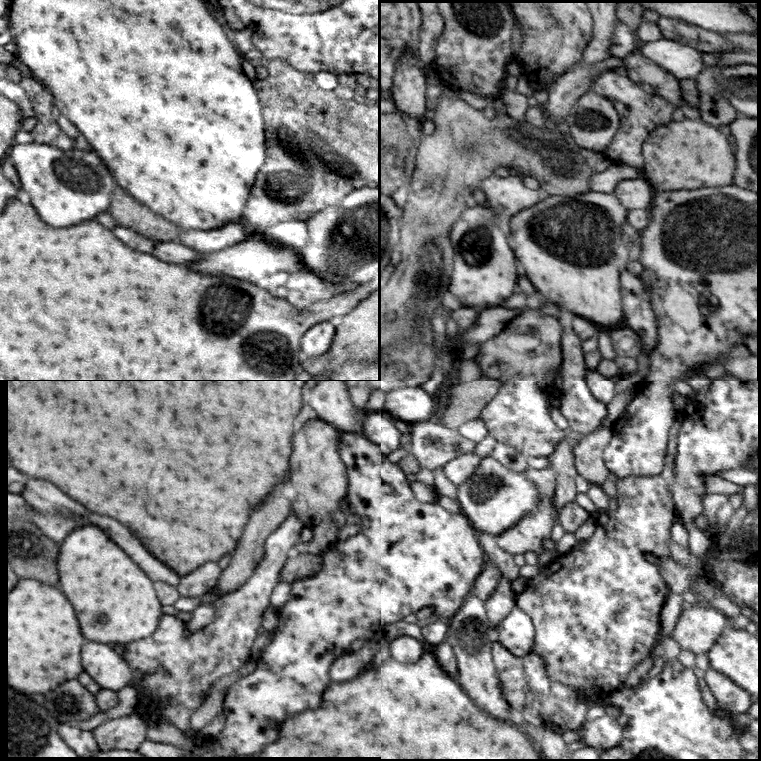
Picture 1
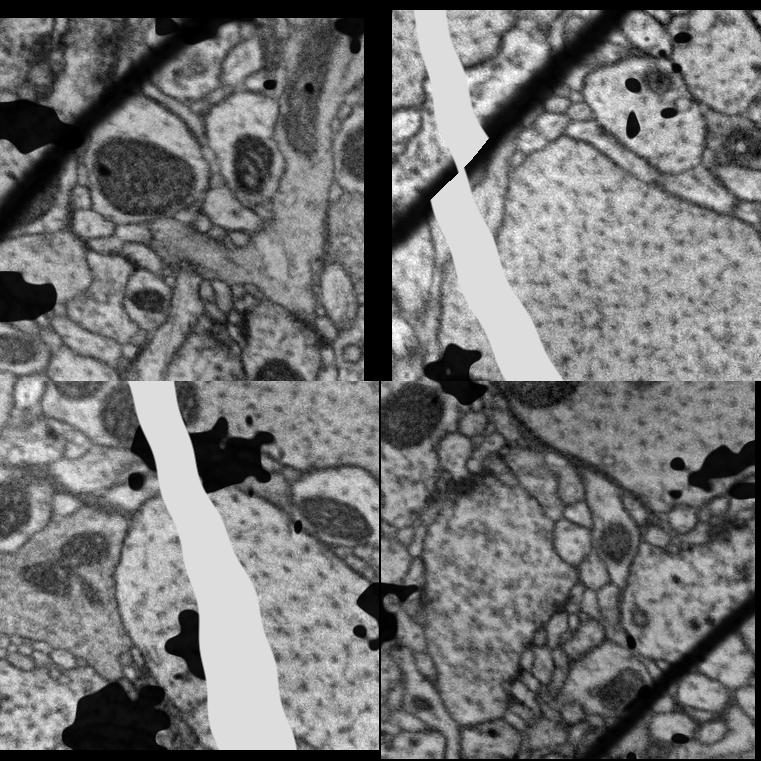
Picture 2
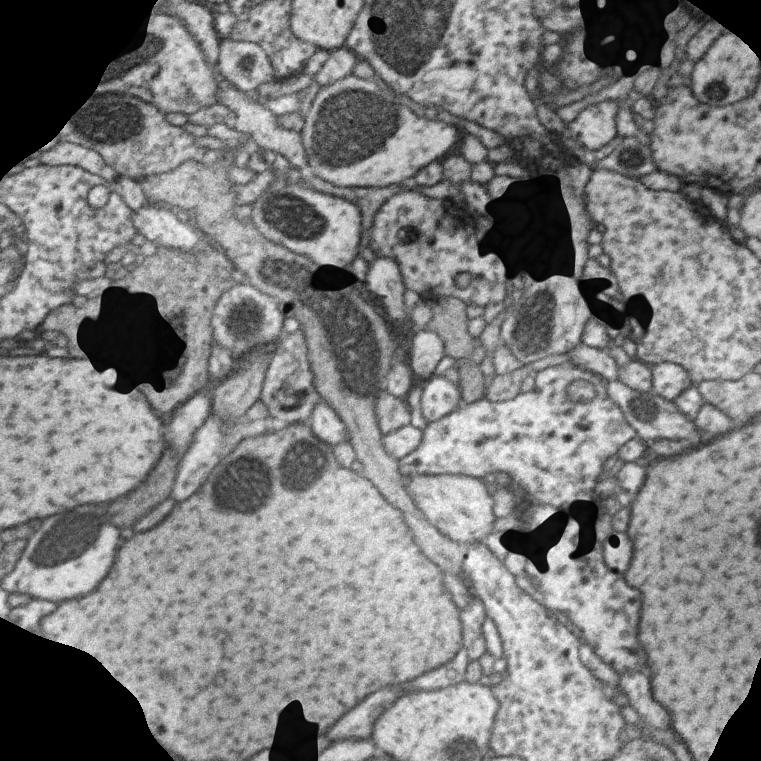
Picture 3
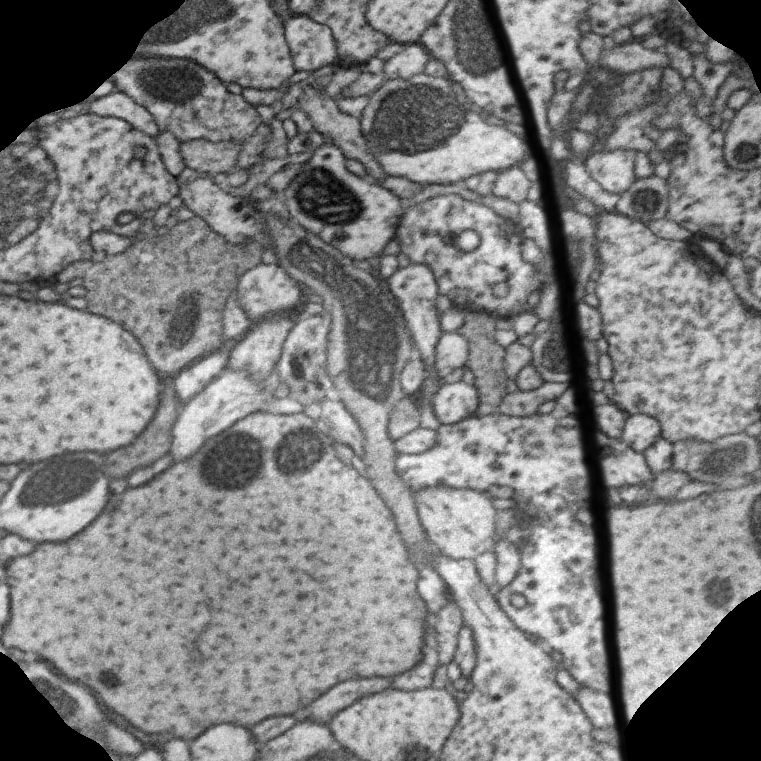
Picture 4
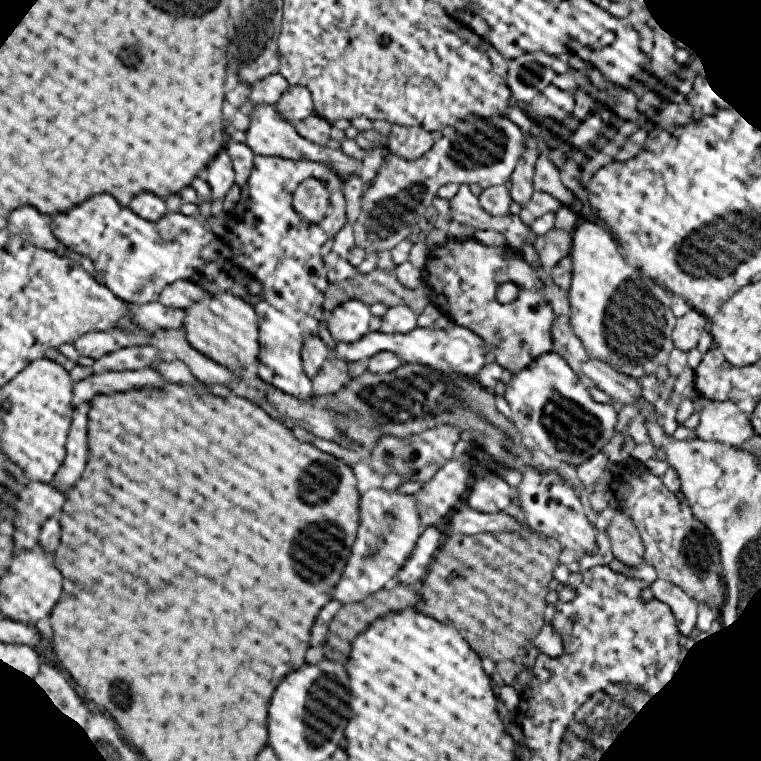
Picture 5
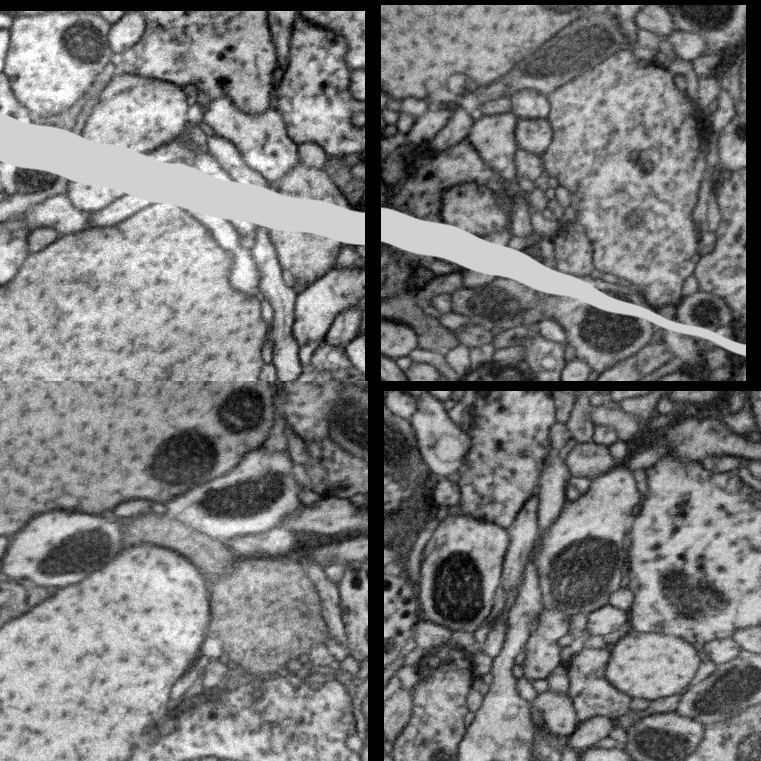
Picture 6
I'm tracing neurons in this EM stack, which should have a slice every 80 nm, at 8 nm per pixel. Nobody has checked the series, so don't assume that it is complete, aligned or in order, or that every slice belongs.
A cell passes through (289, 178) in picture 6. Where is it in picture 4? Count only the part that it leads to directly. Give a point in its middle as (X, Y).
(458, 522)

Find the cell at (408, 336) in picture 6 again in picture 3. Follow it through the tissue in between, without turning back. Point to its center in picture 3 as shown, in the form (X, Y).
(440, 397)

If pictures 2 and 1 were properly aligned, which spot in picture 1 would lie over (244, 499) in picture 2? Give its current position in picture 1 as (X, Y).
(165, 205)

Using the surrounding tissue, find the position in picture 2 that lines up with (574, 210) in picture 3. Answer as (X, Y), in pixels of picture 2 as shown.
(507, 721)

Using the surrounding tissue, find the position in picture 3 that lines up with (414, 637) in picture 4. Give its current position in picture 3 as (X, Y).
(441, 634)

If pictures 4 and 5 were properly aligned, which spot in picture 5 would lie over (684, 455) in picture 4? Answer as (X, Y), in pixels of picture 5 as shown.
(268, 67)

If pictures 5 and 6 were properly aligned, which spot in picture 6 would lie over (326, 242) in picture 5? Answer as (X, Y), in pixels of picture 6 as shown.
(436, 273)

